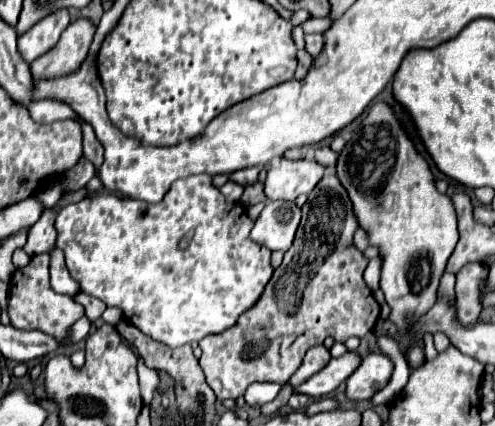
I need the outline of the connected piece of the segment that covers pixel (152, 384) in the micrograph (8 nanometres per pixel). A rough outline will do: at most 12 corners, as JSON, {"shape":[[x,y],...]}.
{"shape":[[138,360],[140,394],[150,404],[152,394],[160,382],[160,372],[146,368]]}

